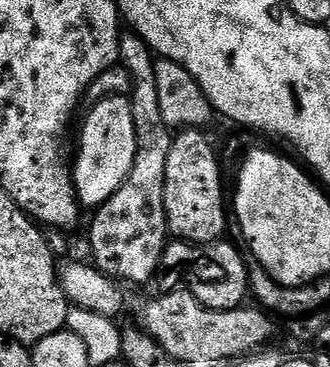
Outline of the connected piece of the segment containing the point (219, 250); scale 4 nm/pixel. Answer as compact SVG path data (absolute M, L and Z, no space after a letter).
M185 241L167 242L162 253L162 267L165 270L179 271L186 278L185 286L199 303L212 311L232 311L243 306L248 299L246 270L242 251L227 241L216 243L188 243Z

